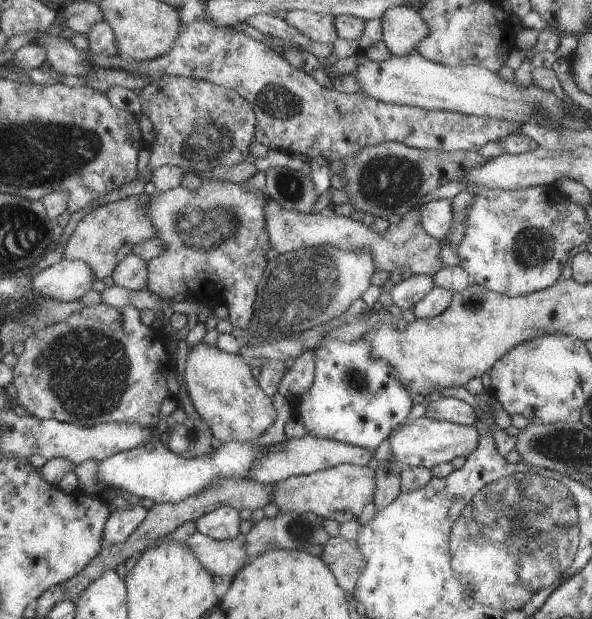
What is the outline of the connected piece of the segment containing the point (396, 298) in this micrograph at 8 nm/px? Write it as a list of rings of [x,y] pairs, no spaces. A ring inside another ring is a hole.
[[[412,275],[386,291],[388,291],[393,305],[399,309],[410,310],[411,306],[415,302],[419,302],[431,288],[434,288],[431,276]]]

